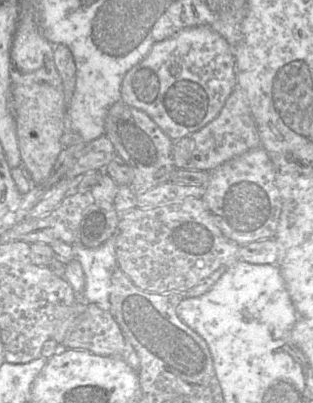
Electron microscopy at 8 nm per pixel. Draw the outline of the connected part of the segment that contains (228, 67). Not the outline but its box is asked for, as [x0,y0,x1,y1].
[121,26,236,141]

